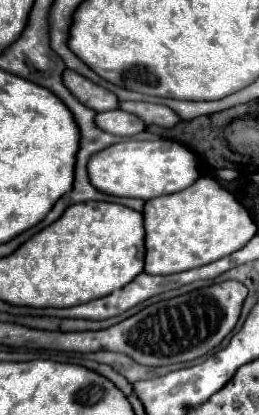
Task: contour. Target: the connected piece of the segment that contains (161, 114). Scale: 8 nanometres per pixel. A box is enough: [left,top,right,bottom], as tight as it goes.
[120,101,180,127]

